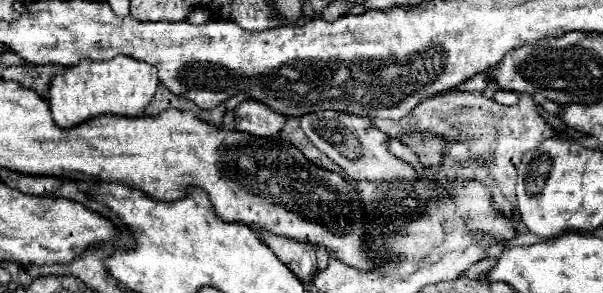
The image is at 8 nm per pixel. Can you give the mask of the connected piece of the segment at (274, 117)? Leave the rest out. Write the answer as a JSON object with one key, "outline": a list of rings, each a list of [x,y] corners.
{"outline":[[[242,101],[234,109],[234,123],[238,131],[258,135],[258,137],[274,137],[276,133],[282,131],[286,117],[280,113],[274,113],[270,107],[258,103],[258,101]]]}

